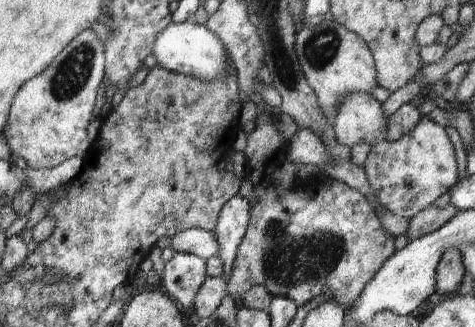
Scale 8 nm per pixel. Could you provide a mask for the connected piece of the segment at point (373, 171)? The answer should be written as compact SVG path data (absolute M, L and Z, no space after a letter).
M425 115L415 129L397 141L377 141L369 150L363 169L381 206L399 217L408 218L427 209L441 195L449 193L459 179L455 149L445 131L445 124L429 115Z

